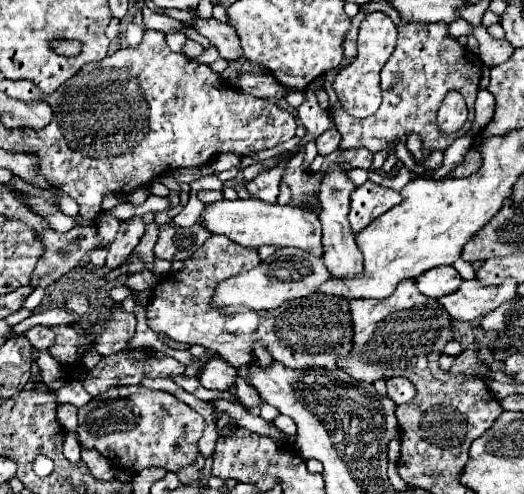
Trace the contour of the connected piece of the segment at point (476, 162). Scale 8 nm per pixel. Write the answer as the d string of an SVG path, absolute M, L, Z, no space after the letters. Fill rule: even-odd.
M470 147L464 161L460 165L456 165L452 169L452 173L448 173L448 177L468 177L468 175L472 175L472 173L476 173L480 169L480 161L482 161L482 157L474 151L474 147Z

